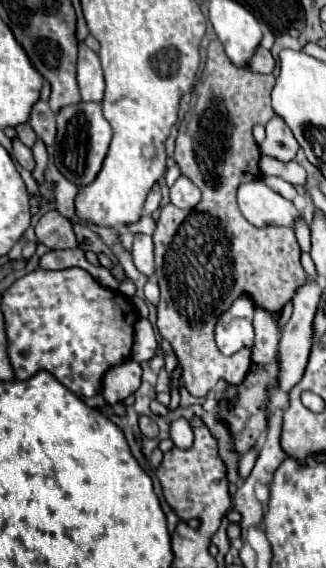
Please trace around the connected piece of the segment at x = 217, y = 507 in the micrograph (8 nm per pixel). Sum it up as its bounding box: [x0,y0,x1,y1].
[156,418,230,532]

